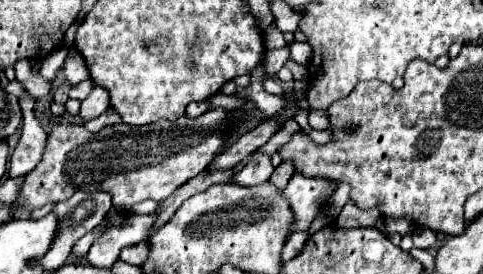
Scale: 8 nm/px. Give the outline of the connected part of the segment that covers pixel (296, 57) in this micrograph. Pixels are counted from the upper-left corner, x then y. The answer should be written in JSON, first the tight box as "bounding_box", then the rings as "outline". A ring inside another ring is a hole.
{"bounding_box":[291,42,311,66],"outline":[[[295,42],[291,46],[291,60],[297,62],[299,66],[309,66],[309,60],[311,60],[311,46],[307,42]]]}

